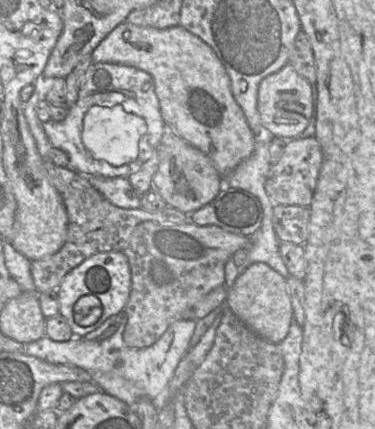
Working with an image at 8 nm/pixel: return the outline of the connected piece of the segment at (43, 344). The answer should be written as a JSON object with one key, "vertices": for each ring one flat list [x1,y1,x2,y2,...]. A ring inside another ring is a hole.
{"vertices":[[123,313,109,317,98,328,87,333,83,338,72,338,64,342,56,342,46,335,42,338,25,344,25,354,36,357,42,361,51,364,60,365,75,365,91,374,92,382,94,382,102,392,109,394,120,401,124,402,130,408,141,398,148,398,157,411,161,410,170,402,169,384,172,379,175,369,181,359,187,354,190,349,190,340,194,333,197,320,180,320,172,323,157,342,147,348,133,349,124,343,123,332,127,323,127,317],[112,323,118,326,117,330,107,339,98,339]]}

